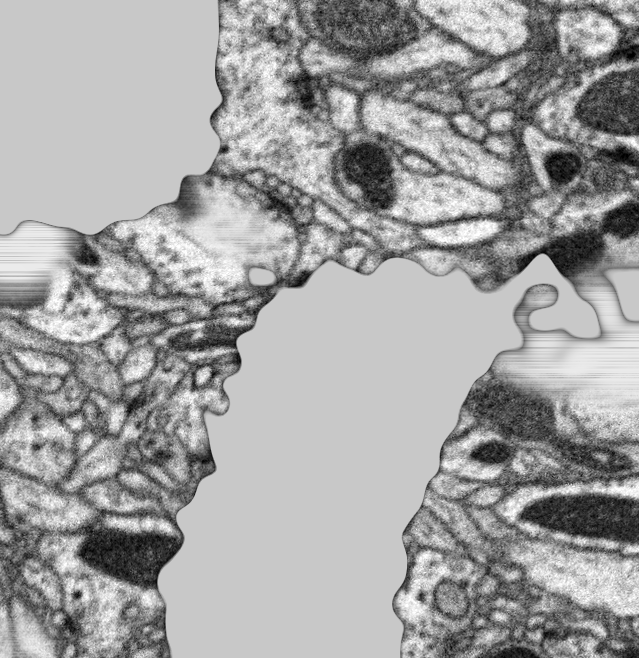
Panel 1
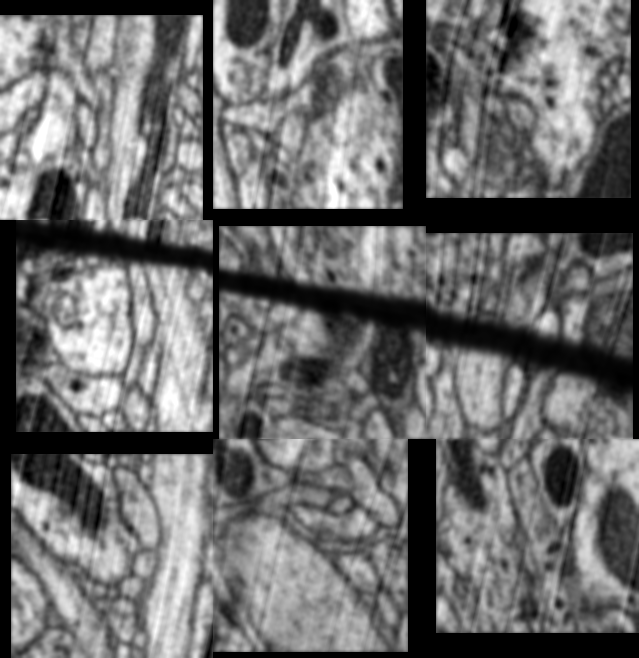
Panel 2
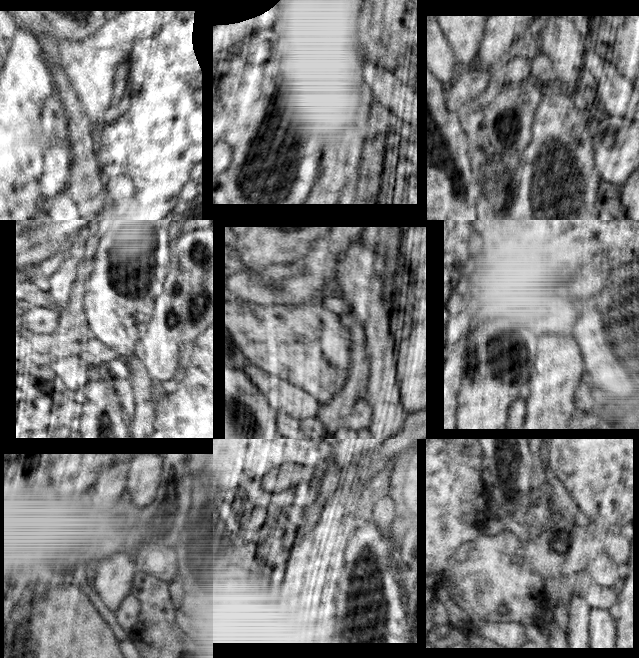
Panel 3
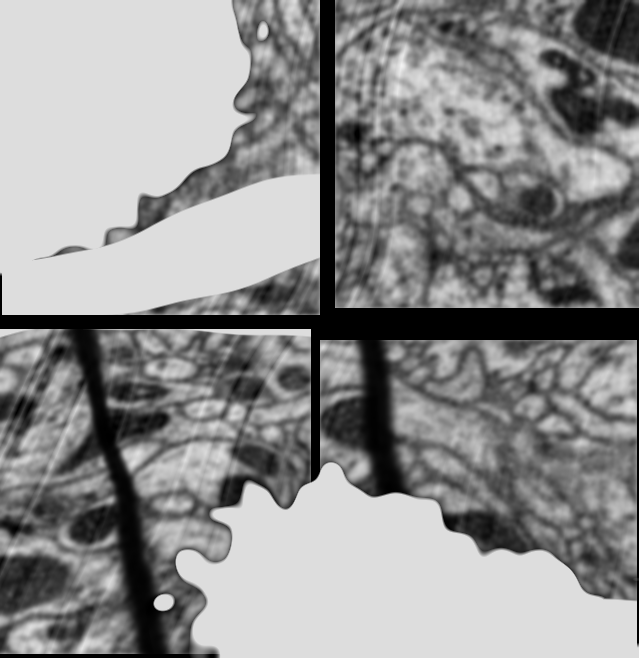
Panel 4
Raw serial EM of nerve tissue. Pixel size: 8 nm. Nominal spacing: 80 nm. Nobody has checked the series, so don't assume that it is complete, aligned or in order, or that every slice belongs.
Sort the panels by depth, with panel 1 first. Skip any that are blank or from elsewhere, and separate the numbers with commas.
1, 3, 4, 2

